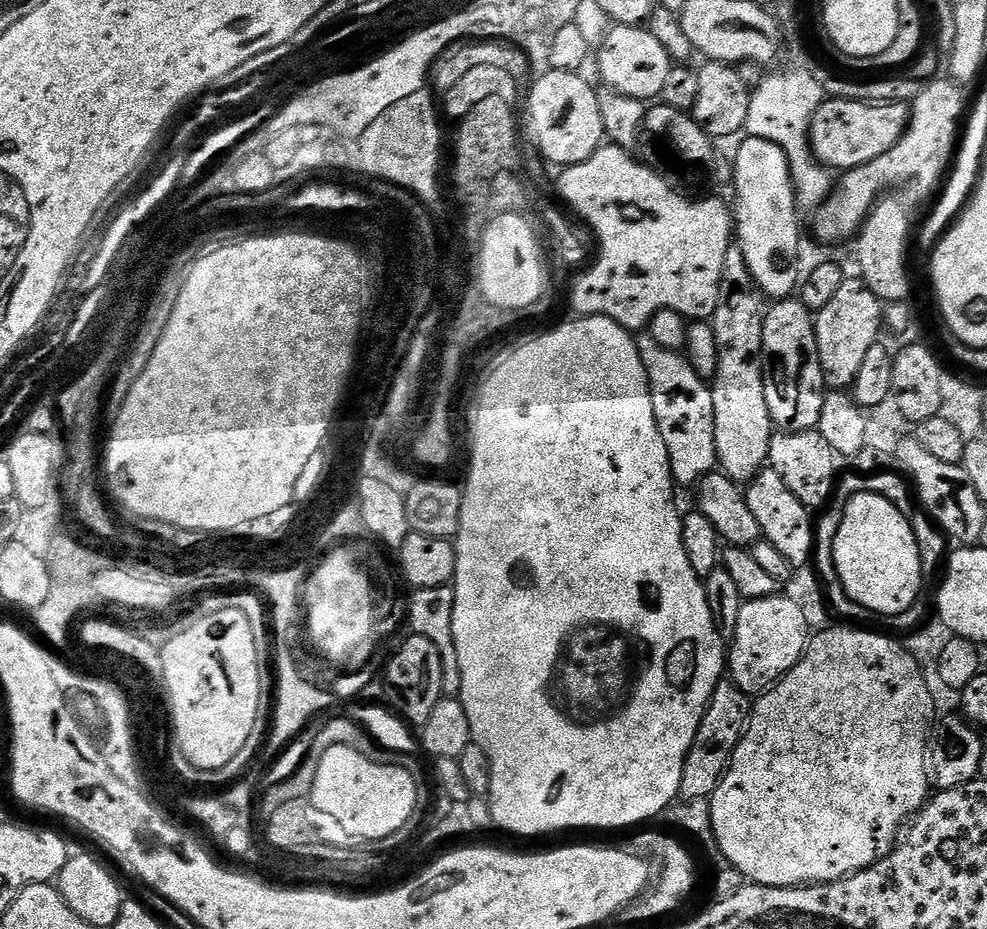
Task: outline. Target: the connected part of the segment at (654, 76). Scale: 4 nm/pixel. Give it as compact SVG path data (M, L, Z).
M616 26L604 36L600 52L600 76L613 89L613 93L628 96L630 99L636 99L643 102L652 102L657 99L660 91L663 93L669 87L668 79L672 76L674 61L667 52L665 46L654 38L654 34L648 31L644 26Z

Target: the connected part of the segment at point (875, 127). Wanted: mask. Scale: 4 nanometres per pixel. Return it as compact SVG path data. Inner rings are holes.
M825 99L812 116L810 143L812 155L829 170L860 168L882 158L908 129L908 104L870 104L863 100Z

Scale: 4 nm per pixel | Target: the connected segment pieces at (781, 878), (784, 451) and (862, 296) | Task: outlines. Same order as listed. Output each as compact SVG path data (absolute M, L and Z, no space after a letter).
M829 626L823 631L817 631L815 635L808 641L808 647L804 650L802 657L797 664L783 676L777 684L772 685L767 692L763 693L753 703L752 714L748 718L748 727L744 730L744 735L740 738L740 745L734 750L732 762L728 765L728 770L724 774L724 779L714 790L714 794L710 798L712 805L712 829L716 835L716 841L720 847L720 854L731 867L740 873L745 881L761 884L767 888L798 888L801 886L811 886L814 884L832 884L835 880L845 880L848 876L853 876L856 872L866 870L870 865L885 860L891 854L893 848L898 843L896 835L915 817L916 813L928 803L930 799L930 739L928 740L928 731L932 728L932 716L937 715L936 706L932 703L933 689L928 688L928 684L924 681L926 676L925 669L920 667L920 663L910 655L907 647L903 643L900 644L896 640L891 640L888 636L879 636L876 632L863 632L860 628L836 628Z
M779 430L773 431L772 437L769 442L769 454L767 460L767 467L773 468L778 474L778 478L782 478L782 482L786 482L786 490L790 490L790 494L794 494L794 498L798 498L798 502L802 502L808 509L817 510L824 503L827 502L831 496L834 496L834 493L838 488L838 475L836 476L836 471L839 470L840 464L842 464L841 457L837 456L834 446L830 446L830 442L826 442L826 438L822 438L822 434L818 430L813 430L810 432L782 432Z
M845 279L838 294L826 302L821 312L815 313L818 358L824 371L824 383L832 390L851 389L866 354L881 339L885 309L880 299L865 286L863 279Z

